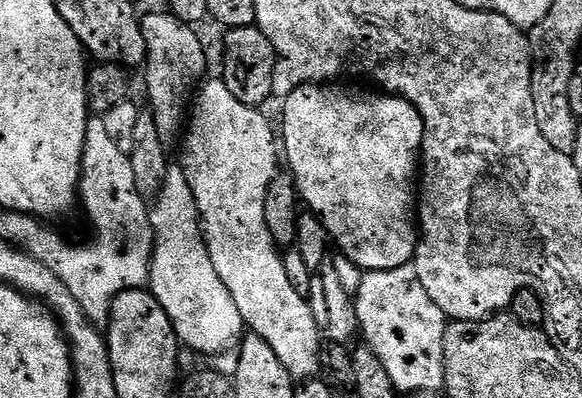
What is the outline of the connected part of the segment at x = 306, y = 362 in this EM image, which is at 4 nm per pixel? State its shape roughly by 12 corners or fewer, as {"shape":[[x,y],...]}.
{"shape":[[206,80],[179,164],[211,263],[295,379],[323,329],[263,215],[279,137]]}

